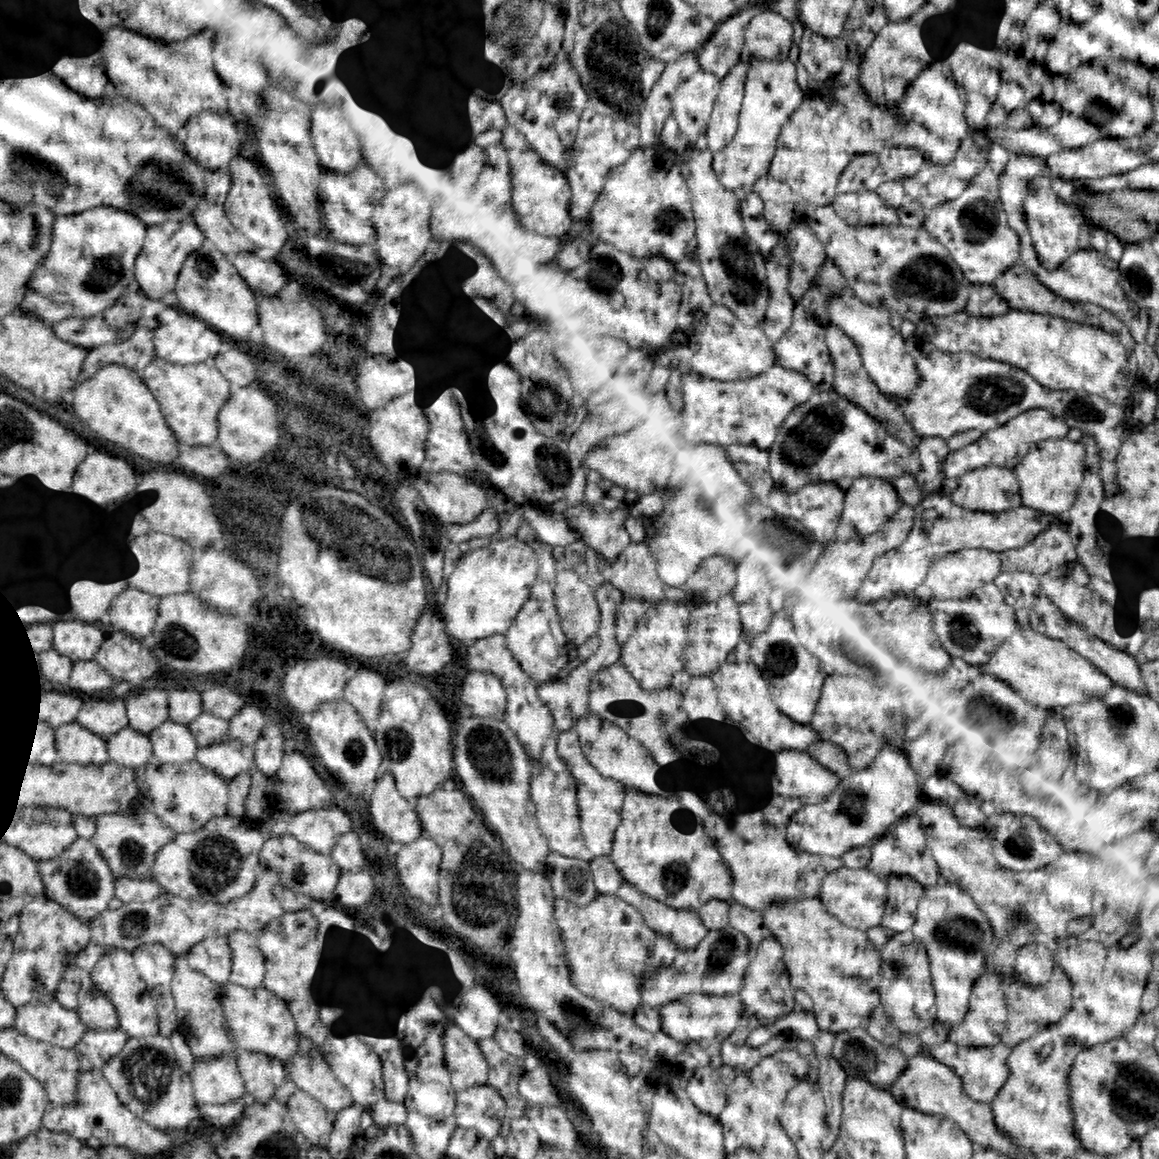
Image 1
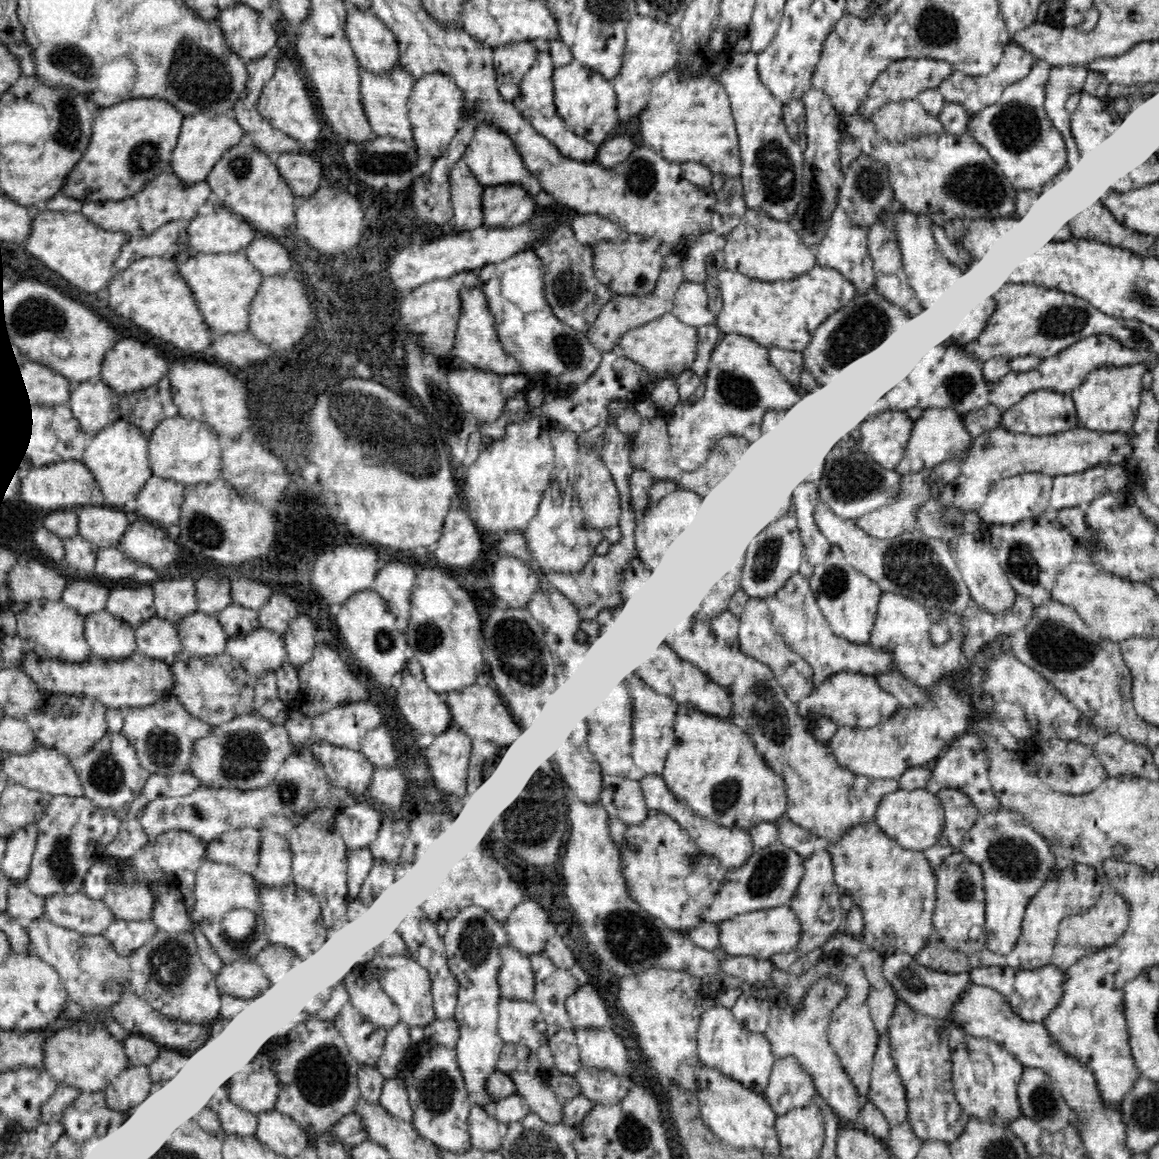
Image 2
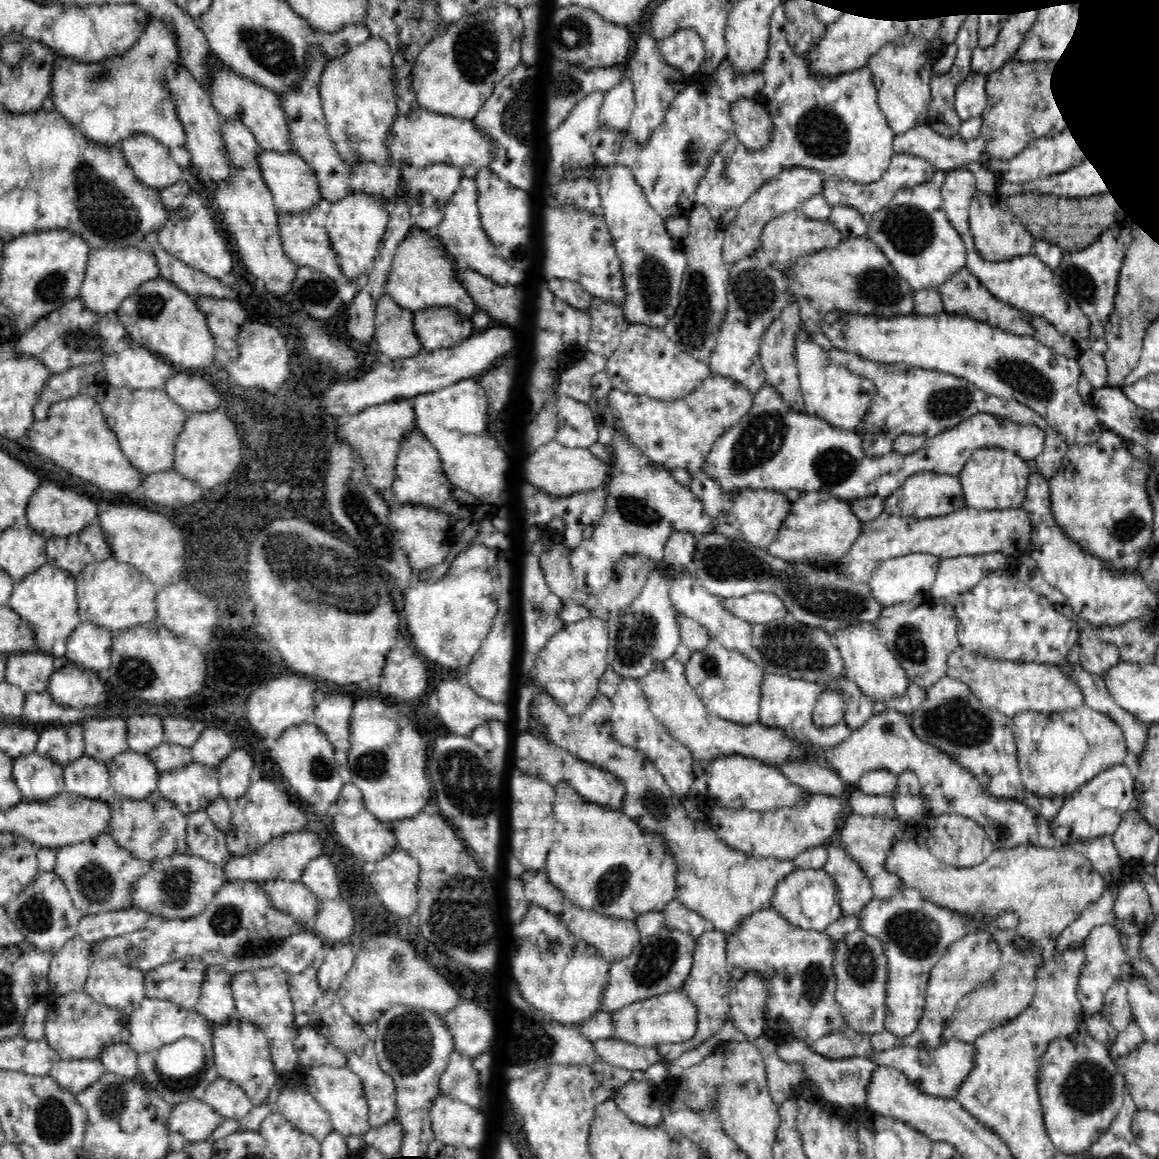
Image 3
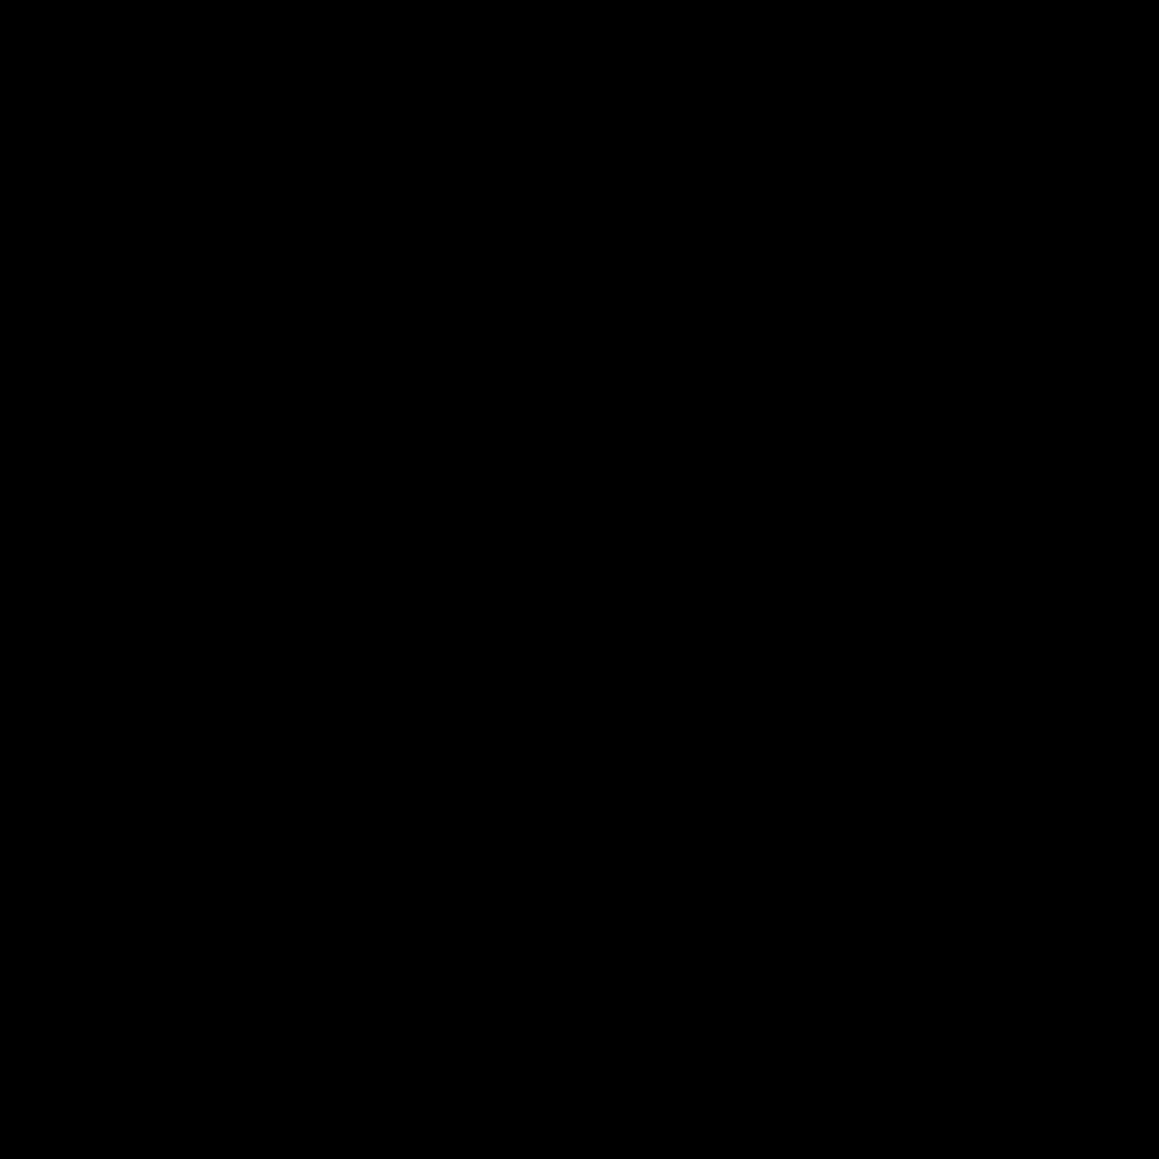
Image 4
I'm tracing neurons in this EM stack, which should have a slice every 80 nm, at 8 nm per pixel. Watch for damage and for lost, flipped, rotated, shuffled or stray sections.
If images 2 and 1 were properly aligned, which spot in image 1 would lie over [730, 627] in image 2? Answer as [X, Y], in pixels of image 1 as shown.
[675, 702]

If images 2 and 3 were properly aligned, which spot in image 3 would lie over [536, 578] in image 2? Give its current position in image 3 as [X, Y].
[480, 706]

